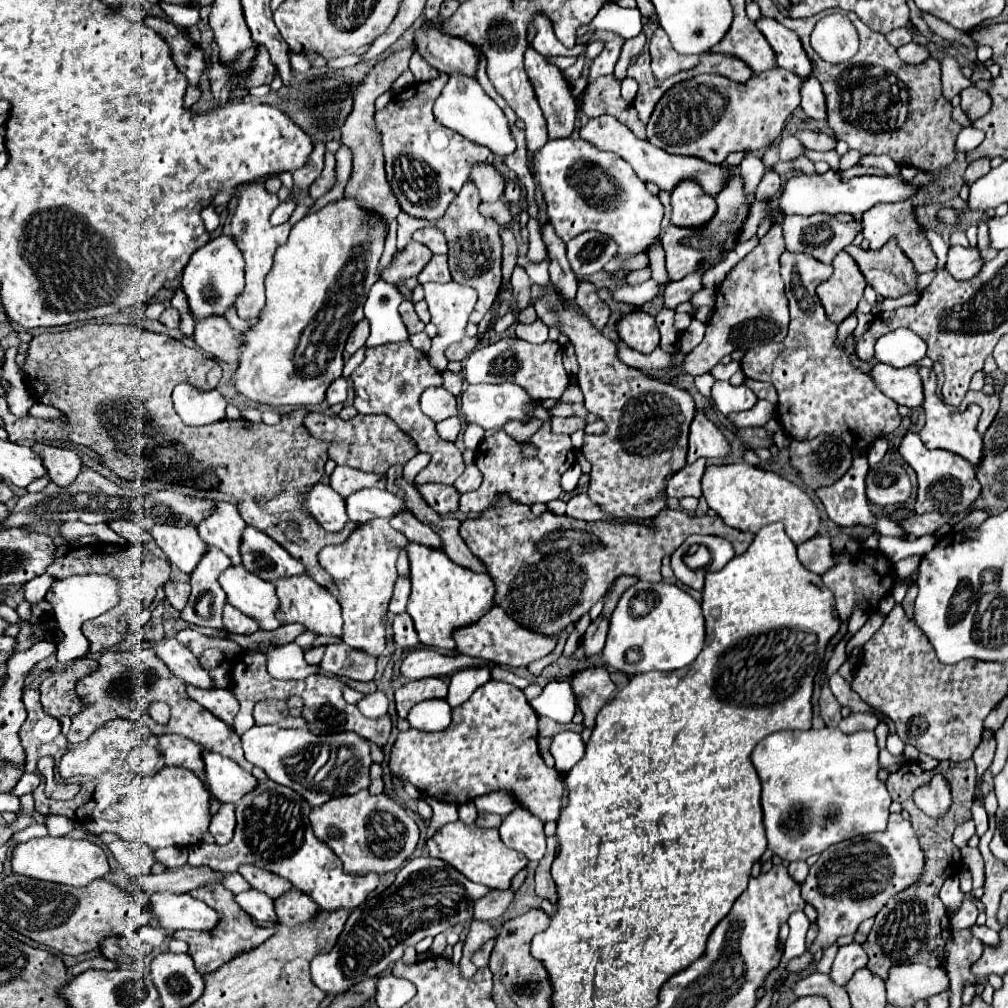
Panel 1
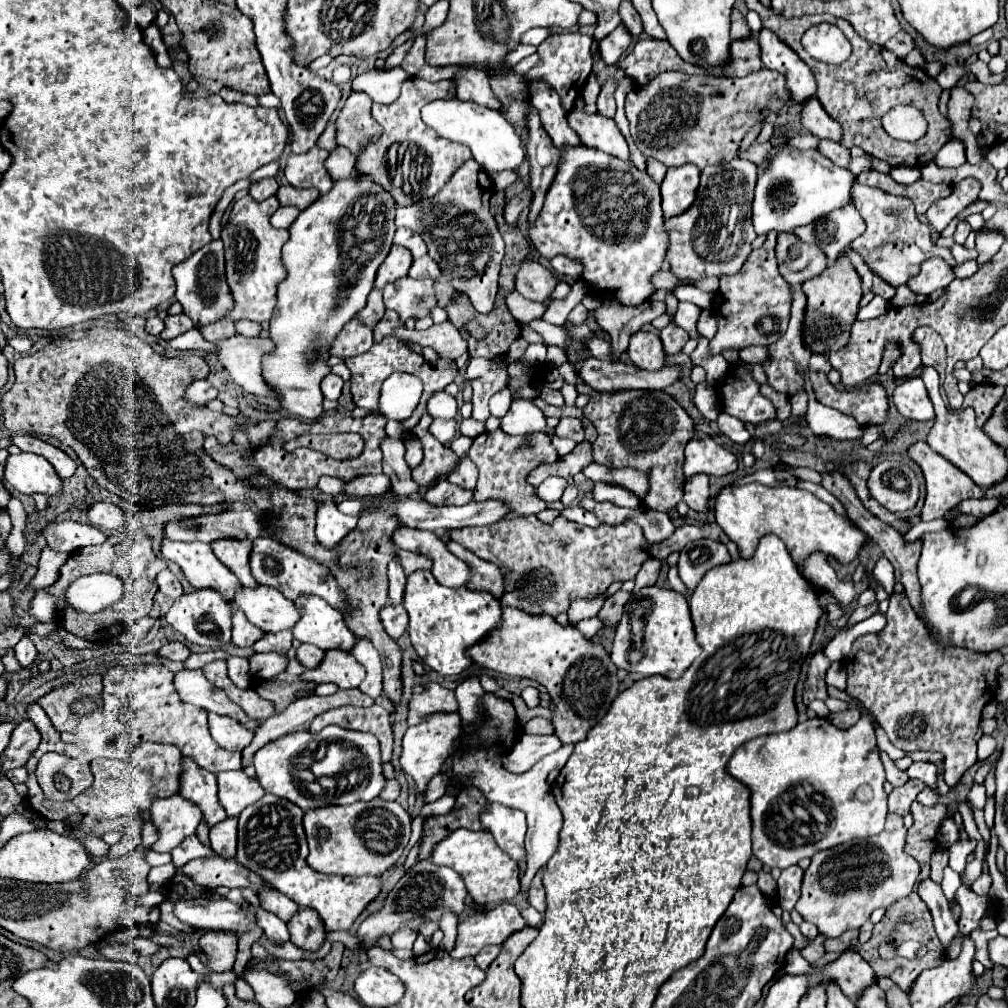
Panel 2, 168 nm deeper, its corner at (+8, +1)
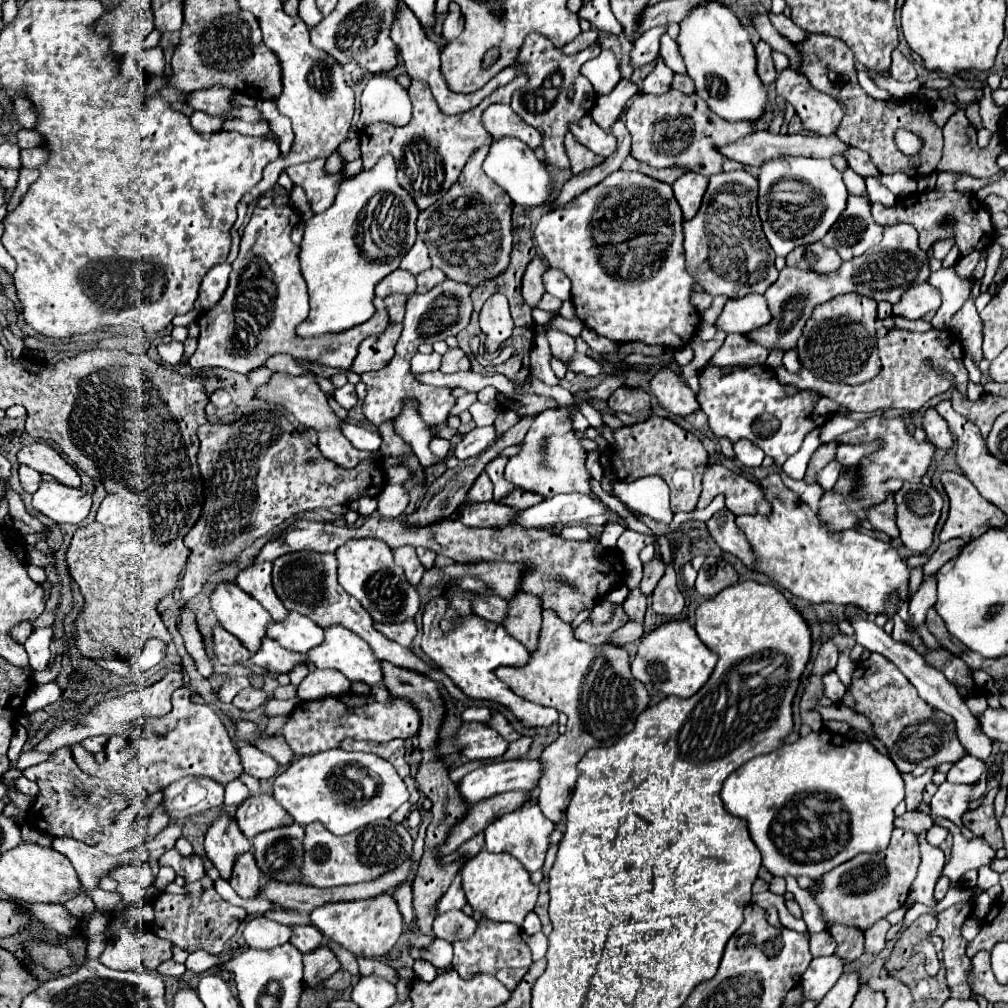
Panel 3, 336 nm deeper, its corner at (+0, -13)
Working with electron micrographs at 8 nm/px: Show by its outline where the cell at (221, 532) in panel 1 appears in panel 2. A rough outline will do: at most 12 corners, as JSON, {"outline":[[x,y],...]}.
{"outline":[[219,540],[213,554],[243,586],[257,586],[249,572],[251,540]]}

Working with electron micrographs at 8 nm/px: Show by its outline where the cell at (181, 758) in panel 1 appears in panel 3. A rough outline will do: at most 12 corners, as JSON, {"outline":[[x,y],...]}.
{"outline":[[219,816],[205,836],[205,852],[223,880],[251,850],[235,820]]}

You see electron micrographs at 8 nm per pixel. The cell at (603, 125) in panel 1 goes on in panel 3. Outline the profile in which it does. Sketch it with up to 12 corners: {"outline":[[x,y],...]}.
{"outline":[[589,114],[569,132],[595,154],[611,156],[615,136],[599,128]]}

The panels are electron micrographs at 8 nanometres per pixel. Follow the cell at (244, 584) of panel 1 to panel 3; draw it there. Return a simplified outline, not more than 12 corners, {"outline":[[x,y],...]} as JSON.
{"outline":[[299,612],[267,634],[301,654],[323,642],[323,628]]}

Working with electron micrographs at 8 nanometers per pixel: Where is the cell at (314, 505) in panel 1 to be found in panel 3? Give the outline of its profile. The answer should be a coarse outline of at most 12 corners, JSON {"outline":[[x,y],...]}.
{"outline":[[349,540],[335,554],[339,584],[373,622],[419,614],[387,544]]}

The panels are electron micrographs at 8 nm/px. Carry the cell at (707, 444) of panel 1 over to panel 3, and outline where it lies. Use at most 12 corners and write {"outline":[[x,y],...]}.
{"outline":[[721,464],[707,468],[697,508],[725,496],[735,516],[771,514],[759,484]]}

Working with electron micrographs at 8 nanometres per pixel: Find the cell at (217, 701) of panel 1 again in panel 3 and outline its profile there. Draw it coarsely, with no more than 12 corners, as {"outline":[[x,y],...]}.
{"outline":[[237,742],[243,770],[253,778],[277,776],[279,764],[259,748]]}

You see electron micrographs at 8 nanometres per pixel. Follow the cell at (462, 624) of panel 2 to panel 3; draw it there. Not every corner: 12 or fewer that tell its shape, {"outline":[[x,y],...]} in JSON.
{"outline":[[443,596],[423,610],[421,648],[473,700],[507,706],[525,728],[559,720],[495,676],[529,652],[475,614],[445,634]]}

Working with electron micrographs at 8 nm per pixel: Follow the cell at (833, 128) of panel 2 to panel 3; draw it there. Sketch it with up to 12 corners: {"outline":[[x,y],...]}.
{"outline":[[849,148],[845,158],[859,176],[879,178],[867,152]]}

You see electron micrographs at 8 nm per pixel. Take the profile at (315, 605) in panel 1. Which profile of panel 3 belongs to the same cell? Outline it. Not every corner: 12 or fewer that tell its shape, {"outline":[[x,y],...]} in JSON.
{"outline":[[341,626],[325,628],[307,652],[315,668],[333,668],[349,682],[383,686],[381,660]]}

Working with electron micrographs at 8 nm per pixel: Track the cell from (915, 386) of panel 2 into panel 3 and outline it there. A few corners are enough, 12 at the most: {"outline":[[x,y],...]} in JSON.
{"outline":[[933,408],[923,416],[927,440],[949,450],[953,436],[947,422]]}

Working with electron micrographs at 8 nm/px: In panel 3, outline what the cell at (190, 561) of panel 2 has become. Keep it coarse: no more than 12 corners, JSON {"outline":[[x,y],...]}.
{"outline":[[219,584],[219,624],[251,654],[267,638],[271,614],[237,584]]}

